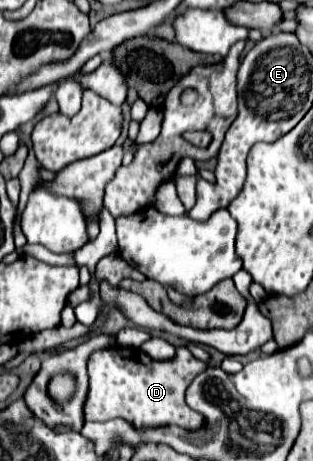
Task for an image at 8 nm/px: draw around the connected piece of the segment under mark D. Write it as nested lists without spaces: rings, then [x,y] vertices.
[[[113,346],[97,350],[89,356],[89,396],[85,402],[85,420],[105,422],[123,418],[139,430],[159,426],[179,426],[197,430],[203,426],[203,416],[185,404],[185,390],[191,380],[207,368],[207,362],[197,360],[187,346],[179,346],[171,360],[153,360],[139,348]]]

